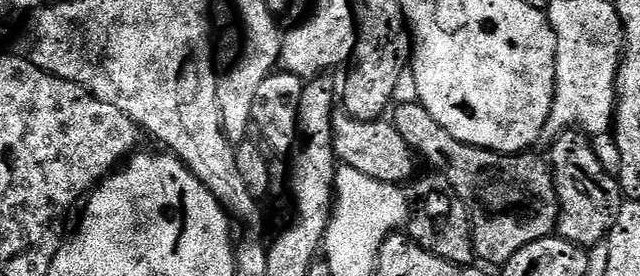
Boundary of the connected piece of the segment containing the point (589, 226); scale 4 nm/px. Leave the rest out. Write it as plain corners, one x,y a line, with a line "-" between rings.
571,127
557,134
553,141
548,161
558,196
557,236
583,247
603,244
609,238
610,228
616,223
624,204
622,186
618,184
617,176
604,171
587,134

